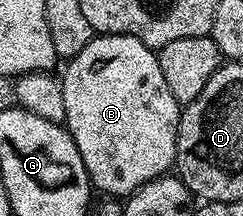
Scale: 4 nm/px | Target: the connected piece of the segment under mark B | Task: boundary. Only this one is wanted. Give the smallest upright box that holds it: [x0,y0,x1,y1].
[61,35,181,199]

